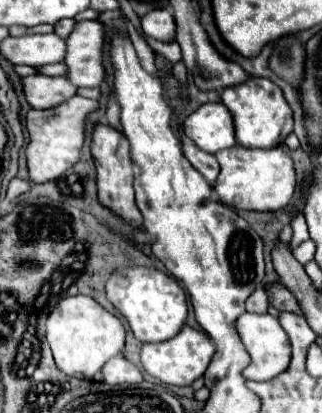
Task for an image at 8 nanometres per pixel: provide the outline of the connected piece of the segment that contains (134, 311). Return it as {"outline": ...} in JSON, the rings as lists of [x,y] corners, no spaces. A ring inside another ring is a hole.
{"outline":[[[153,267],[117,269],[107,281],[107,299],[127,319],[135,339],[143,343],[159,343],[175,337],[187,319],[185,291],[171,275]]]}

